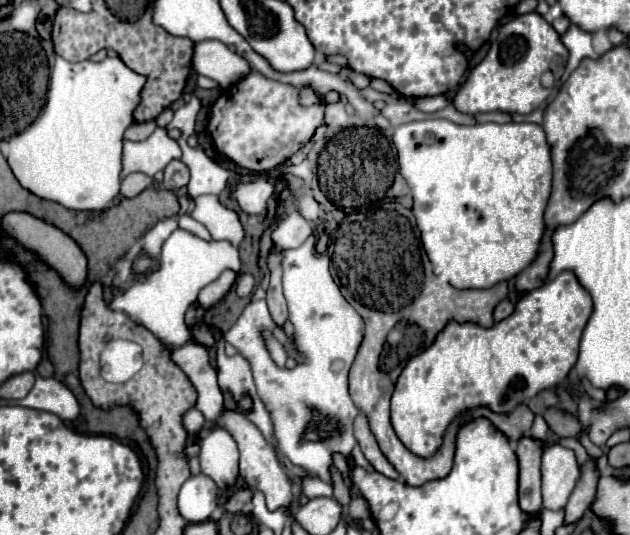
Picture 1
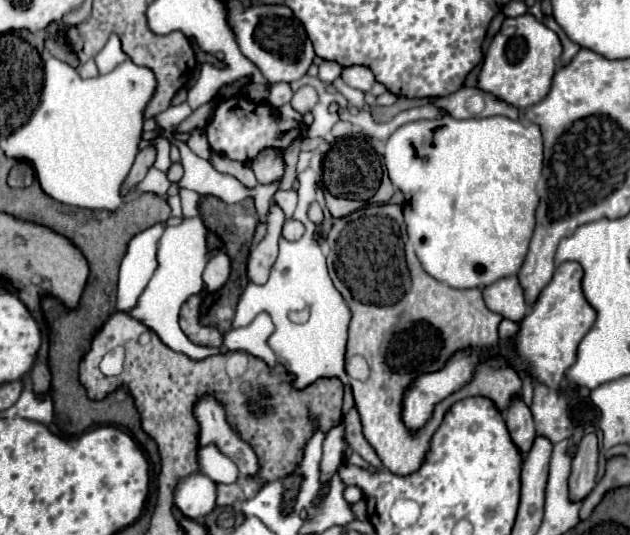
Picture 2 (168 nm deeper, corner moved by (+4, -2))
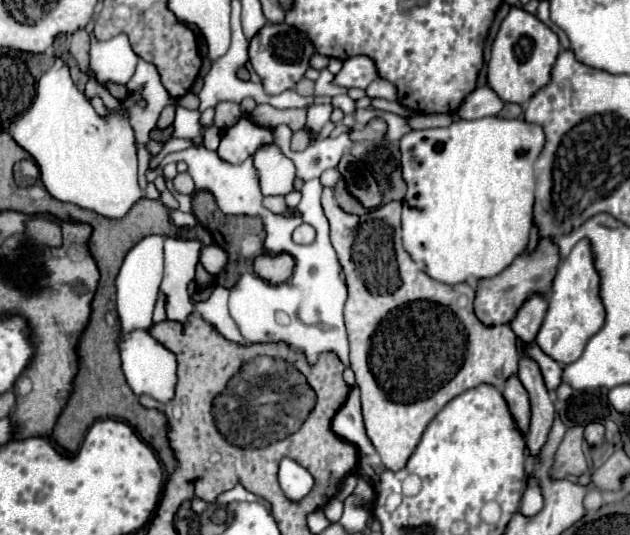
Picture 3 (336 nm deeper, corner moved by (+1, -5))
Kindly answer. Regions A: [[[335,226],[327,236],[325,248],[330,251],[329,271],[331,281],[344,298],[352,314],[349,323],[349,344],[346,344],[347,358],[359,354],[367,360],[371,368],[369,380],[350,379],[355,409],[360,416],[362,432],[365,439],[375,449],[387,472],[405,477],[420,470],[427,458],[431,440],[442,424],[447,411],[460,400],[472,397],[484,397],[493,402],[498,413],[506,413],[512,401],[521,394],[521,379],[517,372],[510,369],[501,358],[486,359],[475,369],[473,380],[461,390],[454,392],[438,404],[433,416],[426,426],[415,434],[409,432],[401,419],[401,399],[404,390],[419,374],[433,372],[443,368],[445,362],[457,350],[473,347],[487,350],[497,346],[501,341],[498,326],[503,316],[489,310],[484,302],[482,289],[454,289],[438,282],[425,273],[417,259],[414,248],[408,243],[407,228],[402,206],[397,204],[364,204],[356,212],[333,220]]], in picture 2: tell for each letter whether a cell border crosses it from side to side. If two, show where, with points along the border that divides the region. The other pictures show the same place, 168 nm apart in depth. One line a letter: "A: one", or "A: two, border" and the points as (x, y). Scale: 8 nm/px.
A: one

